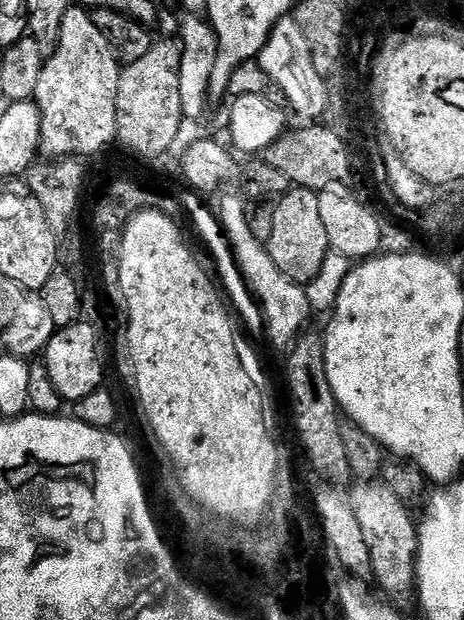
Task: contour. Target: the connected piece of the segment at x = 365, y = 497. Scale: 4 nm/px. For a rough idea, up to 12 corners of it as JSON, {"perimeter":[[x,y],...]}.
{"perimeter":[[358,481],[352,510],[373,582],[416,591],[418,528],[399,494]]}

